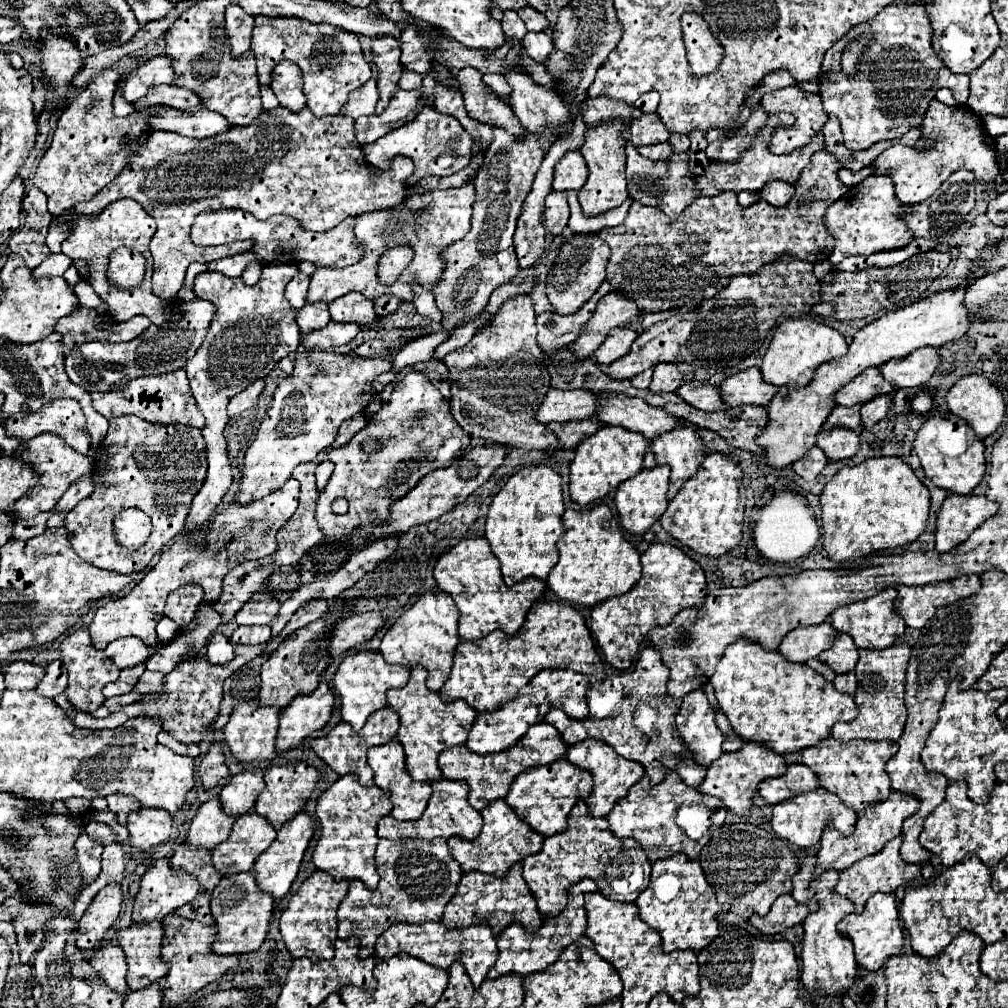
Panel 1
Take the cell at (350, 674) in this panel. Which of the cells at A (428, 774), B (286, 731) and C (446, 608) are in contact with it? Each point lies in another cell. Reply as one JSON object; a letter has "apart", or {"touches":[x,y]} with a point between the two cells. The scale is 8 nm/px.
{"A":{"touches":[397,688]},"B":{"touches":[332,689]},"C":{"touches":[392,663]}}

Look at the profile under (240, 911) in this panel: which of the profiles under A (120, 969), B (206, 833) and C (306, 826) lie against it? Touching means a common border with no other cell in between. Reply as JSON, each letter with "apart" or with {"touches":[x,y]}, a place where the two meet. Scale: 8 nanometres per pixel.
{"A":"apart","B":"apart","C":{"touches":[262,889]}}

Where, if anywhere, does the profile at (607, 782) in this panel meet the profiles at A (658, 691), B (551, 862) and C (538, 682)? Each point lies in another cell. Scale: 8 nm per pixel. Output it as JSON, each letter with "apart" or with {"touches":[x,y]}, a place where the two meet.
{"A":{"touches":[614,751]},"B":{"touches":[590,814]},"C":"apart"}

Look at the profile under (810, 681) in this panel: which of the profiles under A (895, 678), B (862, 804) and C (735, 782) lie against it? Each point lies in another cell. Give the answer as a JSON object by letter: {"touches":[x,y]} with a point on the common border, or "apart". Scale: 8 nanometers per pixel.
{"A":{"touches":[847,721]},"B":{"touches":[816,744]},"C":{"touches":[765,746]}}

